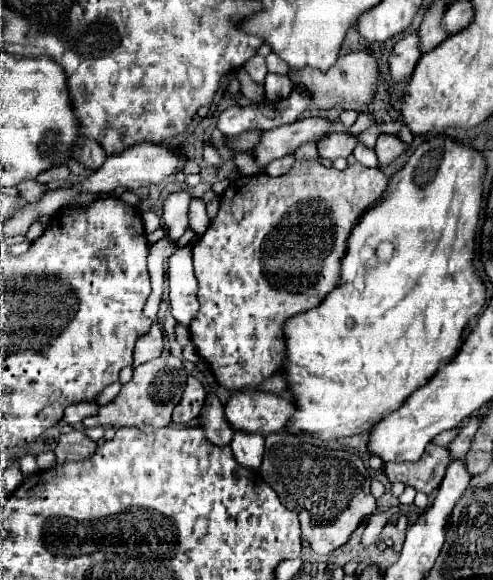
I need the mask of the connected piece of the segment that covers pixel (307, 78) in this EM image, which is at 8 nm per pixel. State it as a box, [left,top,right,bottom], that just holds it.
[288,50,378,110]

